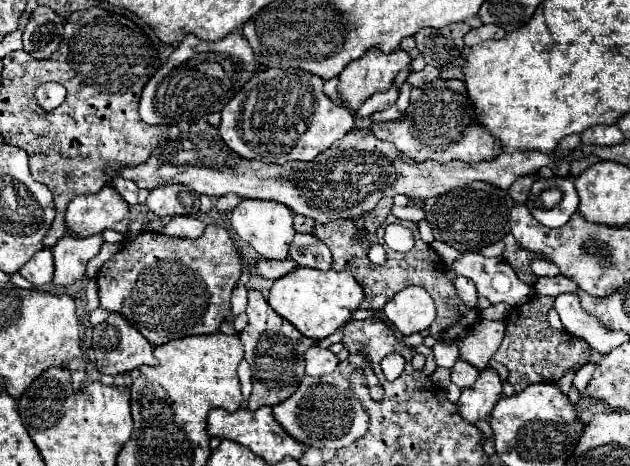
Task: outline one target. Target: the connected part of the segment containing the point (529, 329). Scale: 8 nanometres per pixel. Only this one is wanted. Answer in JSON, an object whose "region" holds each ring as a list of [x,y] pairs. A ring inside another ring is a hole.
{"region":[[[532,296],[528,302],[512,308],[512,312],[506,316],[506,336],[494,358],[506,366],[508,382],[516,392],[522,392],[526,386],[538,382],[556,384],[568,370],[578,370],[590,362],[590,346],[582,338],[550,328],[546,314],[552,304],[552,296]]]}

